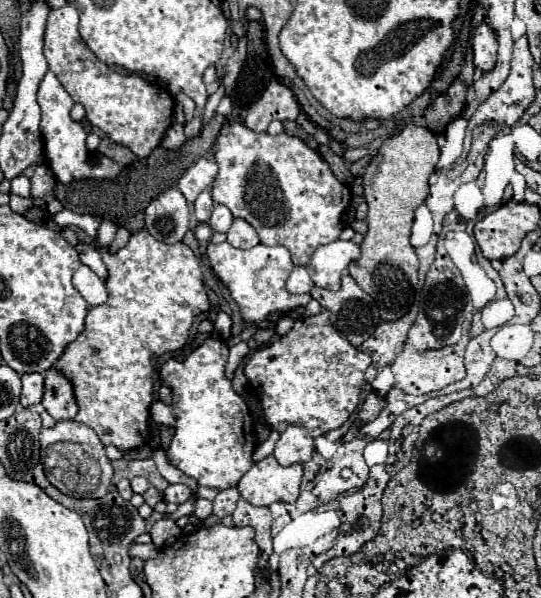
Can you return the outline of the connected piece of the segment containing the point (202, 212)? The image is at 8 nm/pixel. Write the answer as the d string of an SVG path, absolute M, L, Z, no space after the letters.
M203 190L199 194L199 198L193 202L193 212L195 212L195 218L199 222L207 222L209 216L211 216L211 210L213 210L213 200L211 200L211 190Z

